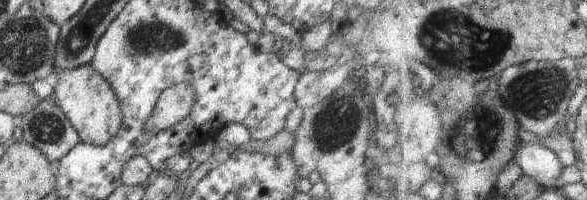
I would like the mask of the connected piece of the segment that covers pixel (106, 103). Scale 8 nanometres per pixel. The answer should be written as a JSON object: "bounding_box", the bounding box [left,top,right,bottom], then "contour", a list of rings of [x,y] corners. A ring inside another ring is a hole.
{"bounding_box":[52,65,122,147],"contour":[[[89,65],[57,73],[52,79],[56,103],[80,136],[81,143],[104,147],[121,128],[122,112],[110,84]]]}

